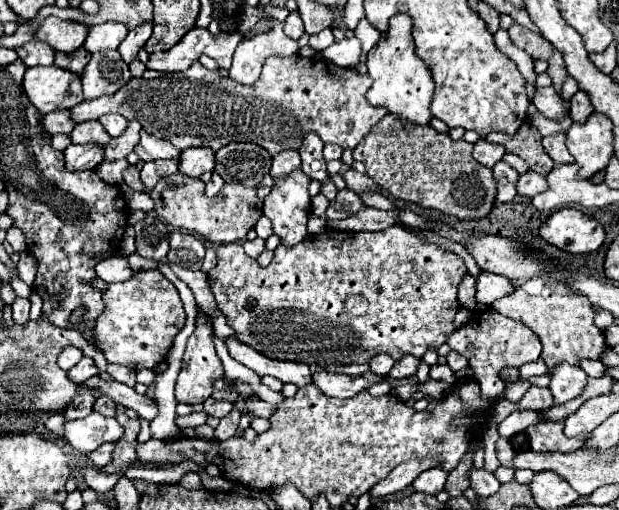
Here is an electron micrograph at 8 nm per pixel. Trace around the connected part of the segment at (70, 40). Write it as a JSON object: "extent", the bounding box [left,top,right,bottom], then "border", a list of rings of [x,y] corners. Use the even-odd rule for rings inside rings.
{"extent":[35,17,89,53],"border":[[[47,17],[37,33],[35,39],[49,43],[55,51],[63,51],[63,53],[73,53],[77,51],[87,37],[89,27],[77,21],[61,21],[59,17]]]}

